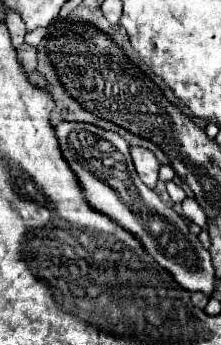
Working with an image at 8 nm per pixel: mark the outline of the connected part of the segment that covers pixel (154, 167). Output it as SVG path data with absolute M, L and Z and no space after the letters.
M130 148L130 154L132 154L132 160L134 160L134 166L136 166L140 180L148 188L154 190L156 182L158 182L158 166L160 166L156 156L150 150L144 150L144 148Z

